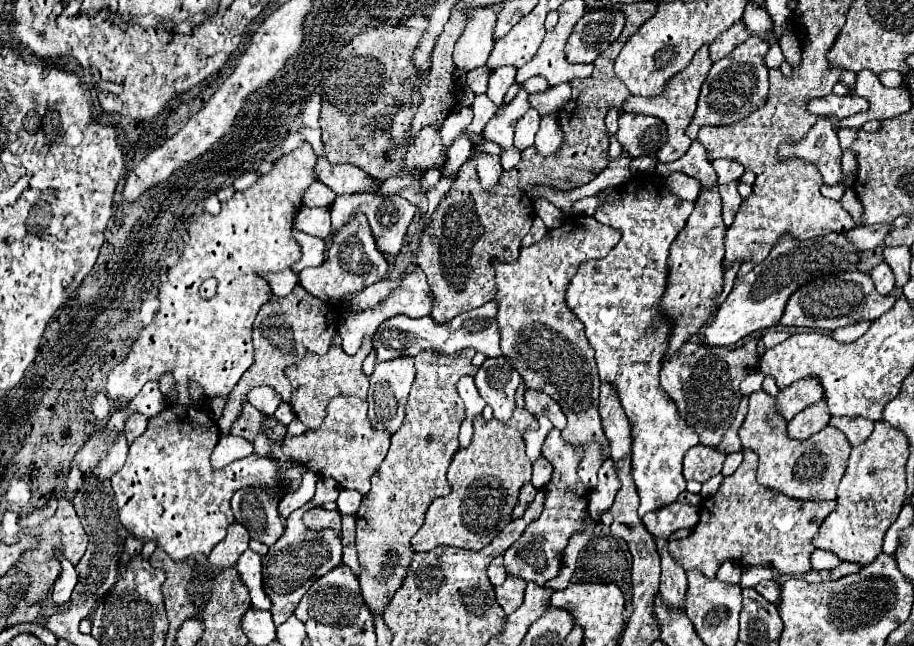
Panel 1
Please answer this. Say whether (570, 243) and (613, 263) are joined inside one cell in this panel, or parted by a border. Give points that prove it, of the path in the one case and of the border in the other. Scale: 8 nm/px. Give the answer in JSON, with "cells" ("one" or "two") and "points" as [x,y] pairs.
{"cells":"two","points":[[593,216],[599,223],[620,229],[622,233],[621,240],[606,257],[599,260],[585,261],[579,265],[575,276],[567,285],[564,301]]}

